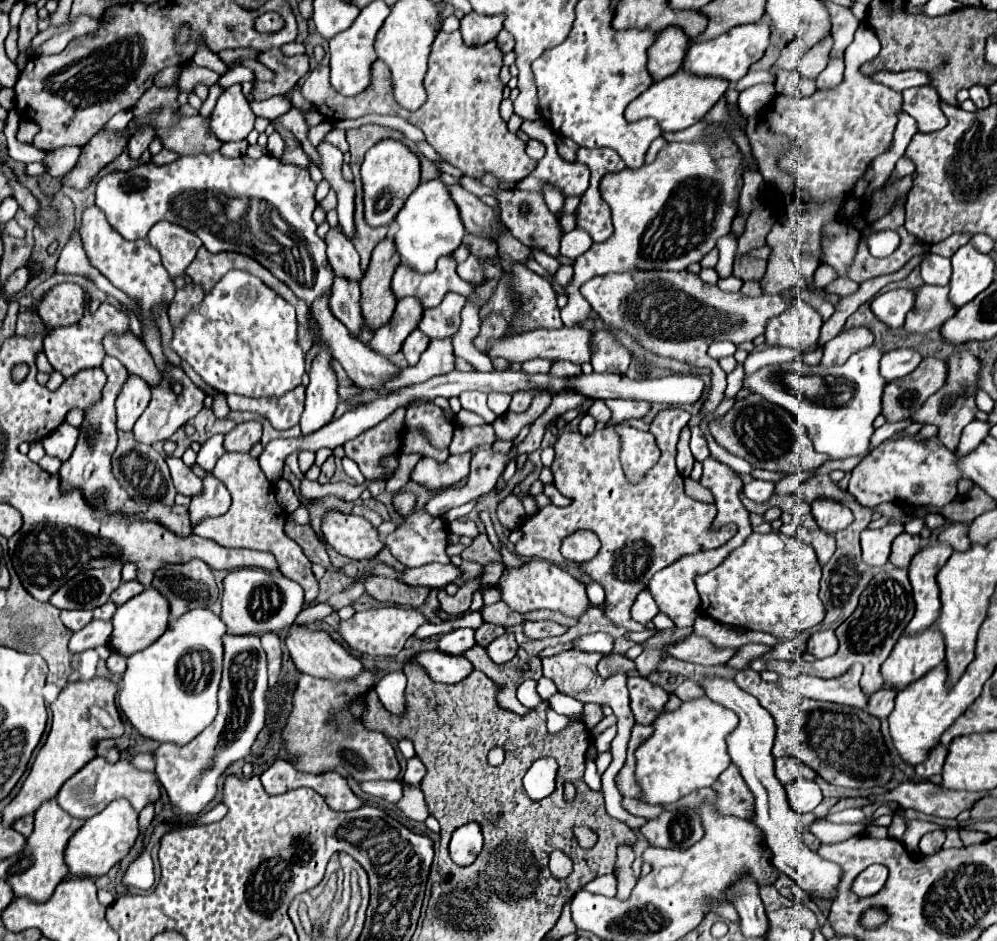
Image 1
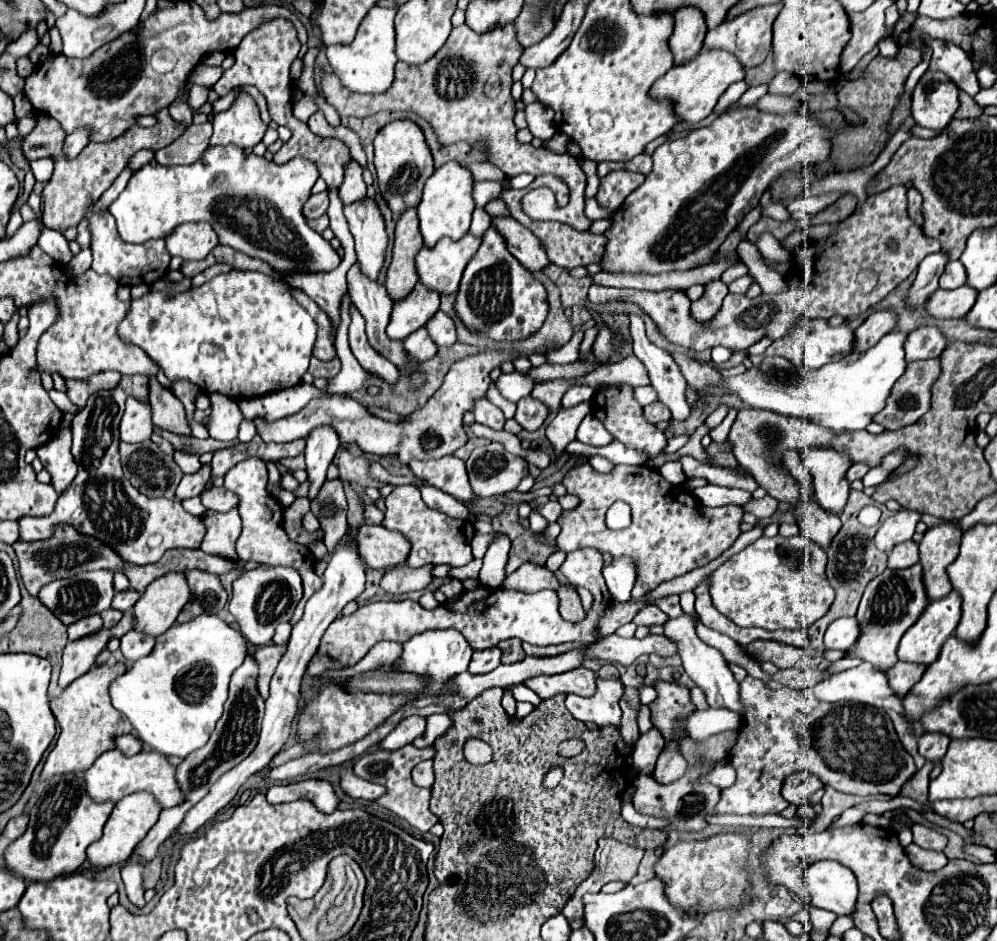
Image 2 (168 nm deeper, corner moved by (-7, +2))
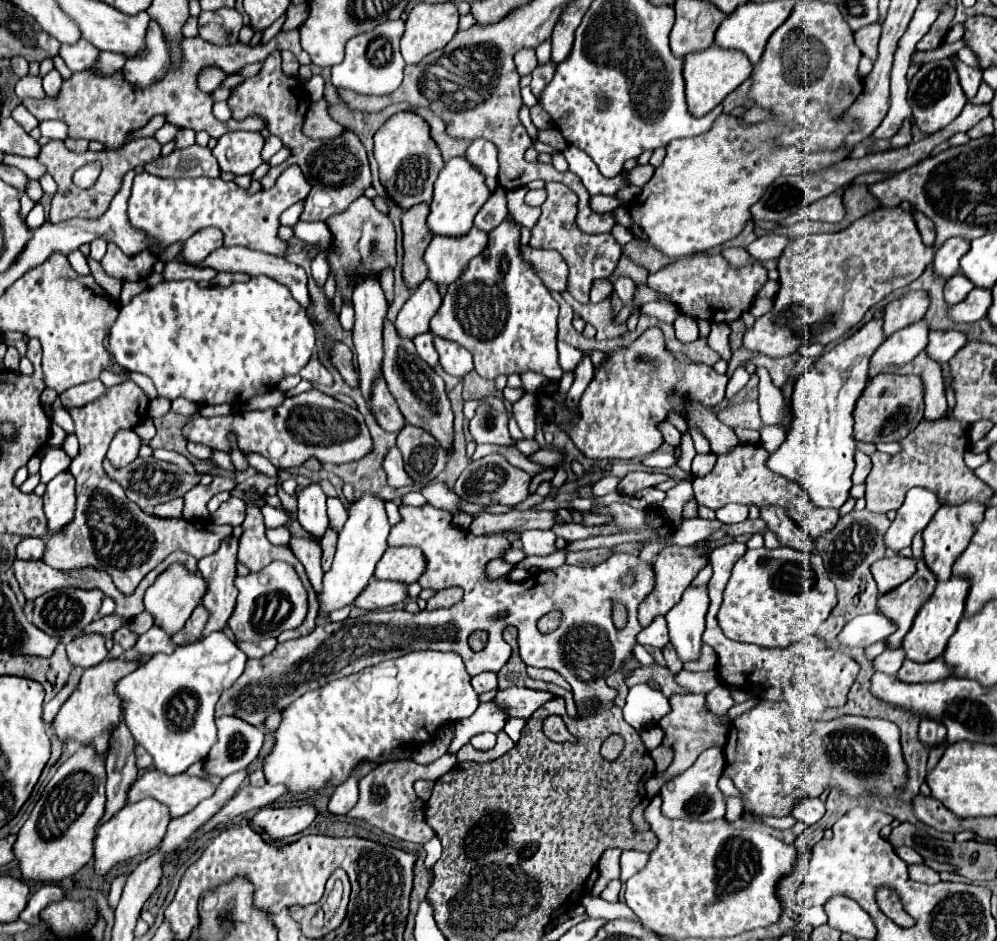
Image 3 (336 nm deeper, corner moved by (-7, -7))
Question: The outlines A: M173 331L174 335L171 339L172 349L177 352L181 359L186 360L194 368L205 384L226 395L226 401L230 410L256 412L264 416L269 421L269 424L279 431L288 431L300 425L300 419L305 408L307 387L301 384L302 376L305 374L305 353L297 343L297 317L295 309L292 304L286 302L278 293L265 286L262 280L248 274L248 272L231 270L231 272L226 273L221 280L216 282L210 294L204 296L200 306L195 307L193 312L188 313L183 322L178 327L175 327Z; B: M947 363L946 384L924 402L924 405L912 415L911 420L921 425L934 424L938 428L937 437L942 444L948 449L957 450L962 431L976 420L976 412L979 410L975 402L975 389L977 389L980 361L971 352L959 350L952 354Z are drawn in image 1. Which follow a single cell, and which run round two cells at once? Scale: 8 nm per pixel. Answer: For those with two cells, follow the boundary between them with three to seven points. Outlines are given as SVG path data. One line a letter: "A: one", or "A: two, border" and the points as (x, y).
A: two, border (300, 383), (278, 396), (249, 397), (237, 393), (228, 393), (226, 395)
B: one

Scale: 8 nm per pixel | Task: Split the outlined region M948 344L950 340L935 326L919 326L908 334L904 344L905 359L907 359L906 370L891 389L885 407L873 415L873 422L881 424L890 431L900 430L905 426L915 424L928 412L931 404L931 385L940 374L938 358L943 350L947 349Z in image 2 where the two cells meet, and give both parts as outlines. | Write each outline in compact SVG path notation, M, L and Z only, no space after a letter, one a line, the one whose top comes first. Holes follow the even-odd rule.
M919 326L910 332L904 344L907 363L918 360L938 359L947 349L950 340L935 326Z
M939 359L918 360L907 363L904 374L895 382L889 397L886 399L885 407L873 415L872 421L881 424L885 429L894 431L903 429L905 426L915 424L925 413L931 404L931 385L939 377Z

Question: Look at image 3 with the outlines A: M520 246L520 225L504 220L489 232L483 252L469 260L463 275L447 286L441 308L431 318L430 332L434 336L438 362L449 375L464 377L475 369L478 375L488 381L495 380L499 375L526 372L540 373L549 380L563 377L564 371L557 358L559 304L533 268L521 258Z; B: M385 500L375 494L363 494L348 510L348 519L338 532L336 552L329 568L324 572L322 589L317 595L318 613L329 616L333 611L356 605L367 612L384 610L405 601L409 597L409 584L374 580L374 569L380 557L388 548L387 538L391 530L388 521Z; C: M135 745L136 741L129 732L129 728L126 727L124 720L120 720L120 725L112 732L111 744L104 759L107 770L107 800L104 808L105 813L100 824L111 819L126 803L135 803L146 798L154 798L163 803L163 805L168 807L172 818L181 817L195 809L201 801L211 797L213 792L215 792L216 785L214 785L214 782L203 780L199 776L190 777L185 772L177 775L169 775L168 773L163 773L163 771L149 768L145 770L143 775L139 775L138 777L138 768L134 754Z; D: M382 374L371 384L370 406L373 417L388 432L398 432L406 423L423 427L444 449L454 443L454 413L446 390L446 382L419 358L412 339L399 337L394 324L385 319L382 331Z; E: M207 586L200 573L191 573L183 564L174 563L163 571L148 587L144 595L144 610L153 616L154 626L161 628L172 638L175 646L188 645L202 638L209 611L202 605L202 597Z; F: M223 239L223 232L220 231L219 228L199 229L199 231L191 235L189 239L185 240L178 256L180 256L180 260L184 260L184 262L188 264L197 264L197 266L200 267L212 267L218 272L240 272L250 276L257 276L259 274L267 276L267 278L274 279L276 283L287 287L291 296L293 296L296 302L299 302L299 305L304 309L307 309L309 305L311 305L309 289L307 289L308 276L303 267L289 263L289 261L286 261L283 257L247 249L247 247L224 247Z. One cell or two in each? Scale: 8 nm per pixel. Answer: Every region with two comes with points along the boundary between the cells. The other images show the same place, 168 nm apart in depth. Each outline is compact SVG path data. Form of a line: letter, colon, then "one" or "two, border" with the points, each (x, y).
A: two, border (434, 336), (437, 335), (460, 344), (471, 355), (474, 368)
B: two, border (373, 579), (354, 600), (354, 604)
C: two, border (137, 776), (127, 787), (126, 802)
D: two, border (382, 373), (386, 383), (385, 386), (406, 422)
E: two, border (201, 604), (192, 611), (172, 638)
F: two, border (222, 246), (213, 250), (200, 262), (195, 263)

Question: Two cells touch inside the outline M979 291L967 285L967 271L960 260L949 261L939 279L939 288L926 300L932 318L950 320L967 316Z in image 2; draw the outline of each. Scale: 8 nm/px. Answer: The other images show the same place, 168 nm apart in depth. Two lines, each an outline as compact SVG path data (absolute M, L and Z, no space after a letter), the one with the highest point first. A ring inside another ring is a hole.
M960 260L949 261L946 270L939 279L939 288L942 290L954 290L967 285L967 271Z
M969 285L960 286L954 290L938 288L926 300L927 313L937 320L963 318L973 308L977 295L979 291Z

